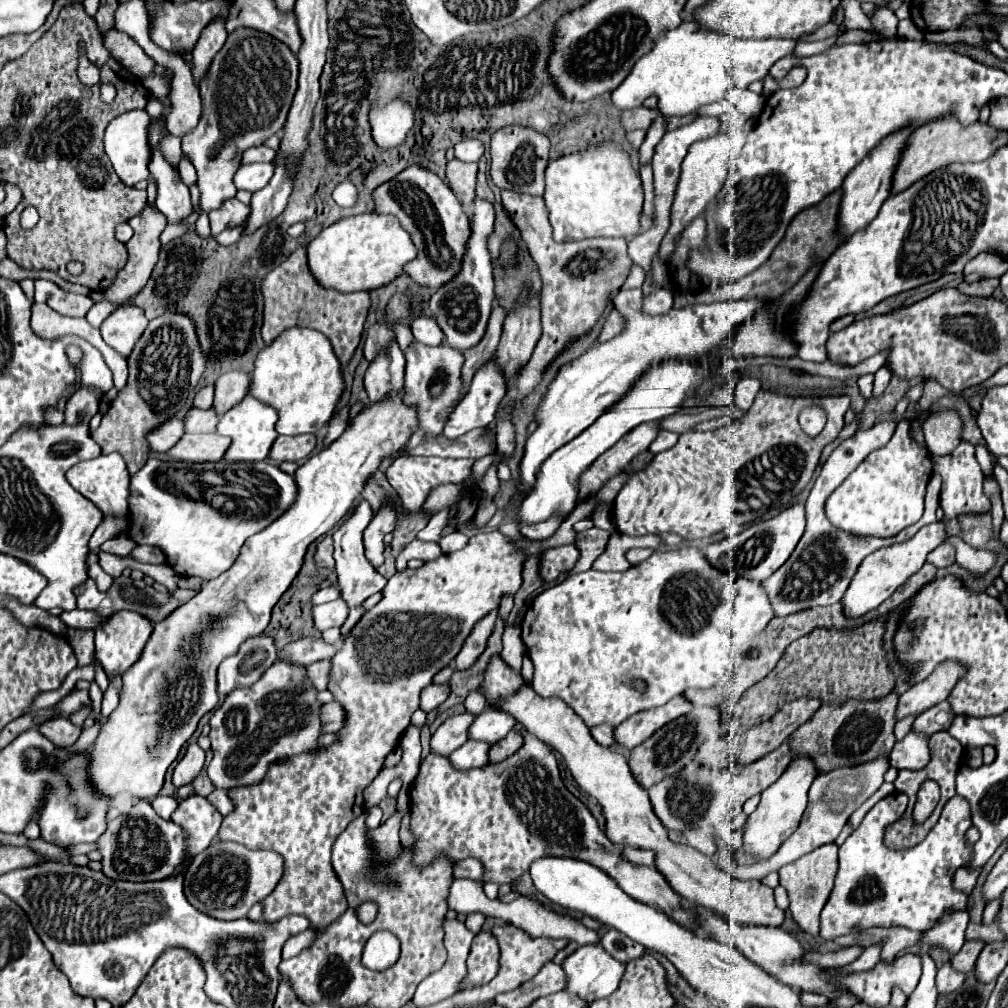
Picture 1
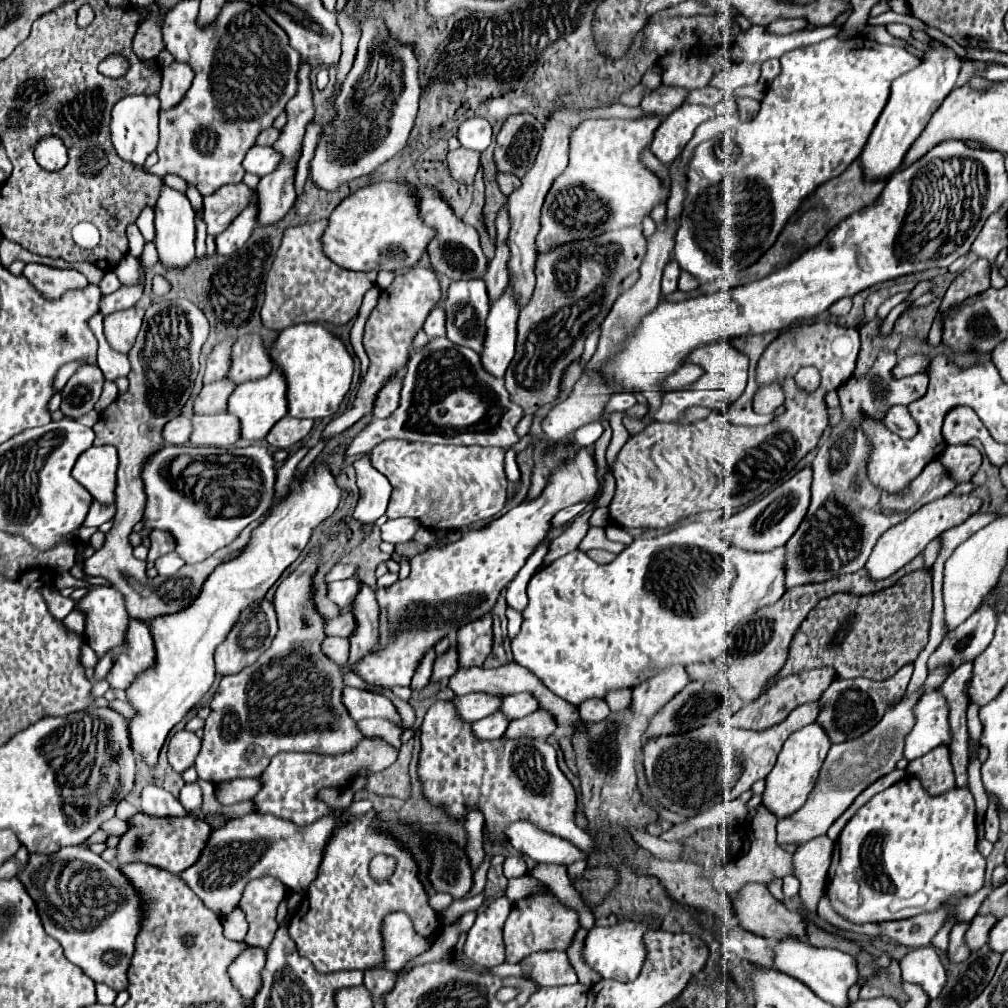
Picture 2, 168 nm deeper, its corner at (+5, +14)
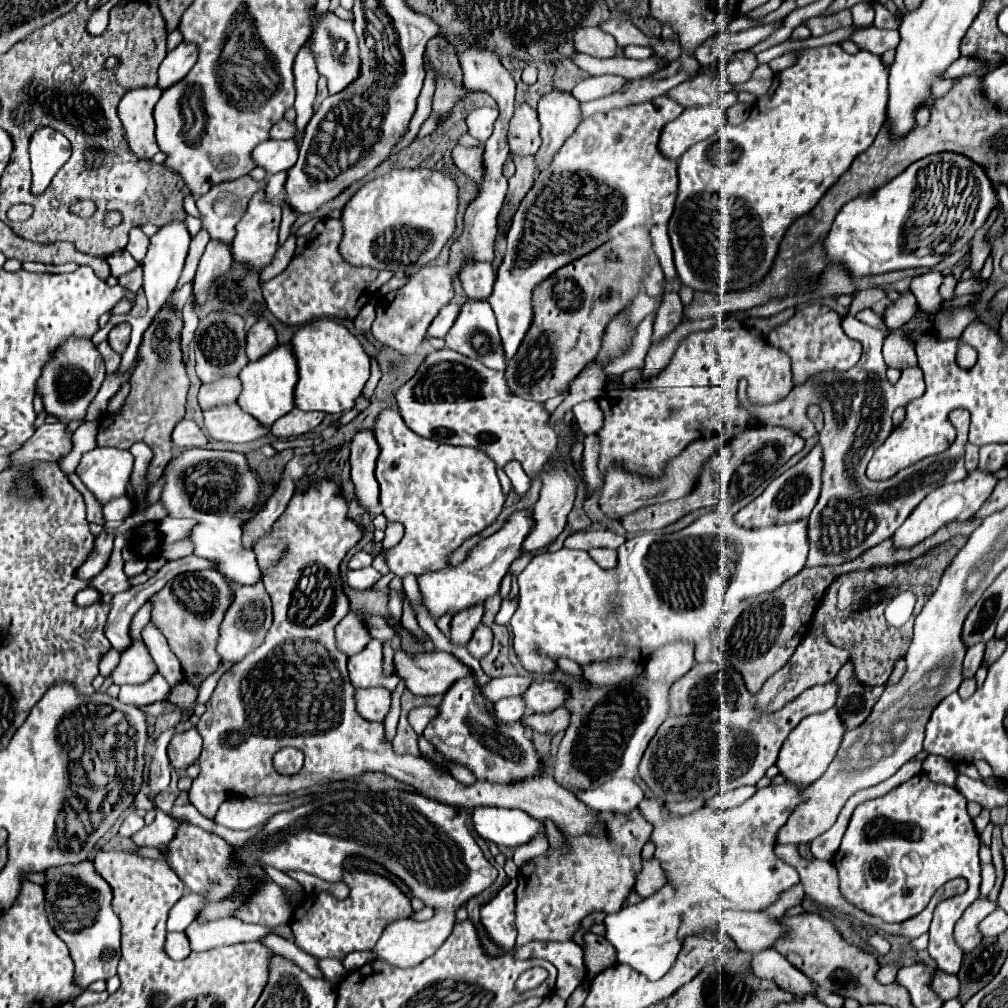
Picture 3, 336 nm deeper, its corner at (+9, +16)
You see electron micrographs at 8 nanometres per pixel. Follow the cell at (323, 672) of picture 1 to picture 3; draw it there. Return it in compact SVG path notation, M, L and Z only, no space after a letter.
M349 612L349 614L337 624L335 636L337 636L339 648L341 648L347 656L353 656L353 654L361 652L361 650L373 640L373 636L371 636L369 630L367 630L365 616L363 616L361 612Z

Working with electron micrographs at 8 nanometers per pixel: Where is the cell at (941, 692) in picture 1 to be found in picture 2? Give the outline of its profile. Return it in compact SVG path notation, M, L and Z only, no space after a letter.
M995 598L985 602L977 612L973 612L955 630L949 630L939 644L939 648L929 656L927 668L933 672L937 668L955 670L963 662L975 660L993 640L997 626Z

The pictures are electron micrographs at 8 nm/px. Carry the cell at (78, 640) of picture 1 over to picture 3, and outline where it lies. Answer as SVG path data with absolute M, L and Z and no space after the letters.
M111 648L109 652L103 655L99 663L99 673L103 677L108 677L111 672L116 668L120 660L120 653L114 648Z

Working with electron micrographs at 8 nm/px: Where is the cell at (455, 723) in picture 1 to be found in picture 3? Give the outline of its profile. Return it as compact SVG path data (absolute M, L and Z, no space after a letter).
M505 676L505 678L493 678L487 686L481 688L483 696L487 696L487 700L497 702L501 698L507 696L517 696L523 694L529 686L531 686L533 678L531 676Z

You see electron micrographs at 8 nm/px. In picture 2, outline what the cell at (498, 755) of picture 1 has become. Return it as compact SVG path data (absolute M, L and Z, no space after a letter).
M535 710L519 720L511 720L503 738L547 738L557 728L555 720L551 720L551 714L545 714L545 710Z

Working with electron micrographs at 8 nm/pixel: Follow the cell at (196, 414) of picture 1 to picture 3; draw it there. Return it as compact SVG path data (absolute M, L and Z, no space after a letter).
M223 378L211 384L203 384L199 390L199 406L203 410L237 402L241 394L241 380L239 378Z

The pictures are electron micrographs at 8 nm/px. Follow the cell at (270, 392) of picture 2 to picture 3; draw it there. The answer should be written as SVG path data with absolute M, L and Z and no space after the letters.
M279 344L277 348L267 352L263 358L249 362L243 368L243 372L239 374L239 378L243 382L243 392L237 400L237 404L245 412L255 416L261 424L271 426L277 418L285 416L295 406L293 392L295 392L295 384L299 380L299 374L297 374L297 358L291 350L291 344Z

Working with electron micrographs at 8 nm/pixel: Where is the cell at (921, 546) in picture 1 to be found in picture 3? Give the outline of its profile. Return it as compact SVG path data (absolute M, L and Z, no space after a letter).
M975 468L967 474L965 480L959 482L951 482L947 486L941 486L937 490L933 490L921 504L919 508L915 508L915 512L911 512L911 516L897 528L897 532L891 536L897 548L911 548L915 544L919 544L921 540L925 540L927 536L933 536L943 524L949 524L951 520L969 520L981 506L983 502L989 498L989 494L993 492L995 484L999 482L999 478L991 472L985 472L981 468Z

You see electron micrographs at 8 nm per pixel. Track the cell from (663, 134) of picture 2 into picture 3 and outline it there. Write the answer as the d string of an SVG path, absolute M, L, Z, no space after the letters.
M717 106L685 108L679 118L675 118L663 128L659 150L671 160L679 160L693 144L707 140L725 124L727 114Z

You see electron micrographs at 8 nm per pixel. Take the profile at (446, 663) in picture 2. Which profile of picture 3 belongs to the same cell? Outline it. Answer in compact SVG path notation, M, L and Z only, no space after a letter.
M475 604L459 614L453 616L451 622L451 642L453 644L467 644L473 636L473 630L481 624L483 616L483 604Z

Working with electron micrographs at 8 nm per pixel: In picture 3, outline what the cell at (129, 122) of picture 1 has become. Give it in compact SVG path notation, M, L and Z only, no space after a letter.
M135 88L129 90L119 102L119 118L125 128L127 142L139 158L153 158L159 152L155 140L153 108L161 98L161 88Z

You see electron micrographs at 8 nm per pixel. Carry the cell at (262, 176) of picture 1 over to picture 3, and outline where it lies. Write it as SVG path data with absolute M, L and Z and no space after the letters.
M265 140L253 152L257 166L263 166L267 174L277 174L289 170L297 162L299 144L295 140Z

